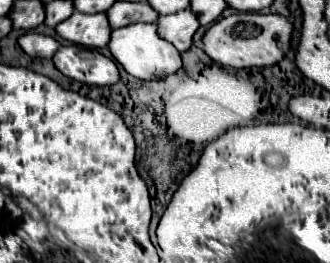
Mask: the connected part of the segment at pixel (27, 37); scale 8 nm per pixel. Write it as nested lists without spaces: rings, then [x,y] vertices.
[[[28,32],[24,36],[20,36],[18,44],[22,46],[22,50],[30,56],[38,56],[38,58],[52,58],[54,52],[60,48],[60,42],[54,40],[52,36],[44,36],[44,34],[36,34],[36,32]]]

